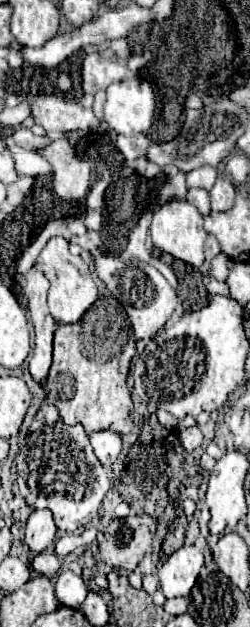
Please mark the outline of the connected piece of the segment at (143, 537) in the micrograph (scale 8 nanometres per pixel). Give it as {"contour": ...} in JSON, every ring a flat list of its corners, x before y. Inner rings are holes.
{"contour":[[146,514,112,520,100,544,102,560,114,568,134,570,152,546,150,526,156,526,156,522]]}

